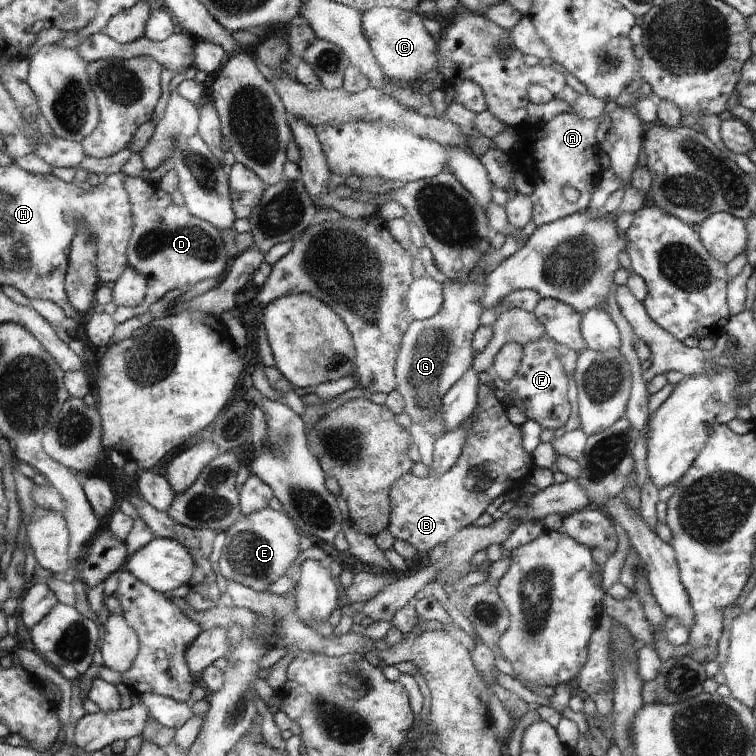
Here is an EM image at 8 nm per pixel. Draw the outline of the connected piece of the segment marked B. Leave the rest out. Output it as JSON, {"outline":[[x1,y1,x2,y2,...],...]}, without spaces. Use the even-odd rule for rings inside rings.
{"outline":[[484,371,479,373,479,376,482,381,478,388,479,404,473,414,474,422,466,432,458,460,440,476,420,478,412,473,401,476,389,491,392,516,387,529,395,539,407,540,422,552,430,552,436,546,448,542,468,524,474,525,474,522,486,512,492,501,508,493,508,490,512,490,518,482,522,482,530,474,530,468,532,468,532,458,522,448,522,430,508,420,506,406,494,395,495,388,490,384,494,379,493,374,491,371]]}

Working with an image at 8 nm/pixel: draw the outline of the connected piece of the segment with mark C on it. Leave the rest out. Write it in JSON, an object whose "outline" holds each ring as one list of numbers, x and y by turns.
{"outline":[[384,6,374,7,363,13,362,28,372,48,372,54,381,66,385,78,398,86,412,82,431,70,437,71,439,66,436,37,426,31,422,19,415,10,394,10,393,7]]}

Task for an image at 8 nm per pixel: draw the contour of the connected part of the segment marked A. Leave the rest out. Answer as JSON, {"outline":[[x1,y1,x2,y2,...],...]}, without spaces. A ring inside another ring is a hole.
{"outline":[[614,101,608,102,604,108,604,114,600,118,586,119,580,118,576,113,564,111,556,114,550,122,544,124,533,124,538,128,538,136,534,140,534,154,536,154,536,166,540,166,540,182,535,184,534,191,530,195,532,199,532,220,534,224,544,226,548,222,565,219,566,216,576,212,585,211,588,200,592,198,594,184,598,180,598,158,596,154,596,128,598,128,606,116,612,114,612,110,618,108],[565,186,578,190,576,202,570,202,562,194]]}

